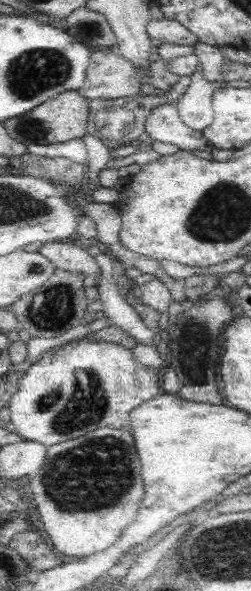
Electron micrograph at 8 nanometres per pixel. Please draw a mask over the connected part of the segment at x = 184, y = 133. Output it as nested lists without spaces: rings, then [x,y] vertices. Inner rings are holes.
[[[166,104],[152,110],[144,130],[154,141],[173,144],[175,149],[193,153],[195,151],[208,153],[216,150],[204,135],[204,131],[190,130],[182,122],[175,104]]]

